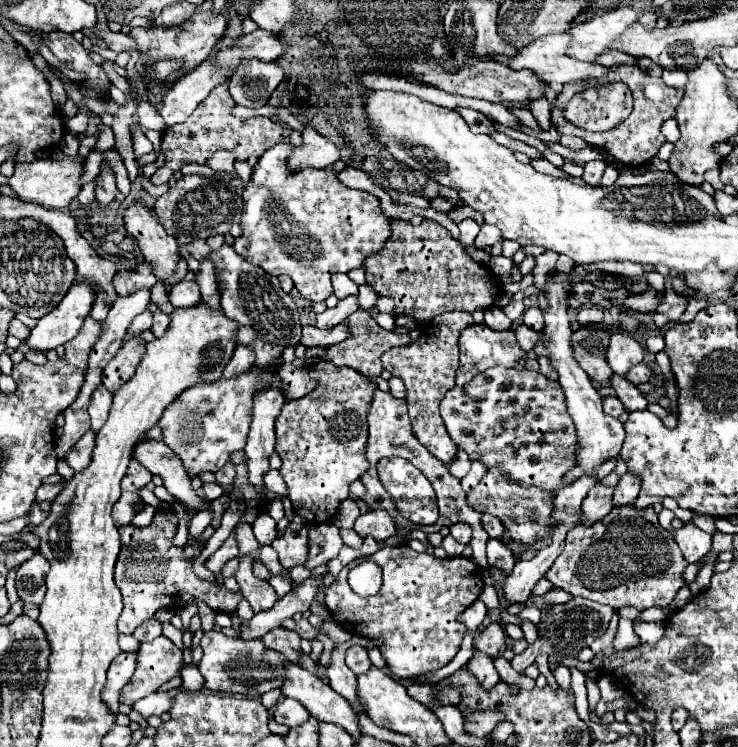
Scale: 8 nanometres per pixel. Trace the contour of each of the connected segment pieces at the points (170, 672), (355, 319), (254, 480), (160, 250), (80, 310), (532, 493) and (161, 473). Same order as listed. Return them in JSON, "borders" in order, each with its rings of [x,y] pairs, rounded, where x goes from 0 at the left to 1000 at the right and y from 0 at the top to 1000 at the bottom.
{"borders":[[[[224,851],[210,854],[205,859],[191,861],[184,901],[179,904],[176,914],[165,922],[163,941],[179,944],[182,938],[209,928],[220,914],[238,906],[247,896],[247,869],[241,869]]],[[[482,416],[477,419],[472,427],[472,440],[474,440],[474,448],[463,456],[463,459],[455,459],[450,465],[442,467],[442,475],[439,481],[458,489],[458,491],[477,491],[482,494],[485,499],[491,502],[515,502],[518,497],[518,483],[515,483],[515,475],[531,465],[545,465],[545,462],[553,462],[556,459],[556,451],[553,448],[537,448],[534,443],[520,443],[499,419],[493,416]]],[[[379,518],[347,523],[341,545],[341,569],[331,606],[336,612],[336,641],[350,655],[358,652],[358,633],[363,631],[363,612],[371,604],[371,561],[388,539]]],[[[192,272],[171,280],[168,301],[179,317],[184,317],[187,331],[206,357],[214,376],[233,384],[238,371],[238,355],[244,349],[244,331],[233,315],[222,309],[209,285]]],[[[100,379],[89,398],[65,422],[51,427],[51,435],[35,454],[38,467],[62,473],[79,462],[98,456],[111,438],[111,430],[122,419],[125,403],[127,390],[114,379]]],[[[661,628],[659,636],[653,639],[653,644],[634,660],[634,673],[645,684],[664,687],[683,700],[686,716],[678,720],[682,727],[694,722],[694,724],[705,724],[721,735],[737,732],[737,724],[732,724],[732,722],[740,719],[743,695],[748,687],[748,668],[751,668],[751,660],[743,660],[743,657],[734,657],[726,652],[699,649],[699,644],[688,644],[688,639],[683,639],[683,633],[678,633],[678,628]]],[[[190,590],[182,601],[182,614],[187,614],[206,636],[214,636],[225,655],[230,657],[252,681],[279,684],[285,671],[274,668],[263,652],[257,639],[249,633],[249,622],[244,614],[222,596],[222,590]]]]}

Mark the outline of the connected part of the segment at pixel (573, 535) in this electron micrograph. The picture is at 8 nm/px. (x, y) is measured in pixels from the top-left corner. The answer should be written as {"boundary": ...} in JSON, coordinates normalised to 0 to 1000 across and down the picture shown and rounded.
{"boundary":[[[851,676],[851,679],[832,679],[816,697],[810,697],[802,705],[780,703],[770,714],[764,738],[751,751],[748,762],[743,762],[740,775],[745,775],[753,786],[762,786],[764,791],[775,797],[786,797],[827,813],[856,810],[864,818],[870,818],[878,813],[908,810],[908,805],[916,799],[921,786],[932,783],[927,775],[930,759],[932,759],[932,751],[927,751],[927,743],[921,740],[921,732],[913,724],[913,714],[894,705],[886,679],[862,681],[859,676]]]}

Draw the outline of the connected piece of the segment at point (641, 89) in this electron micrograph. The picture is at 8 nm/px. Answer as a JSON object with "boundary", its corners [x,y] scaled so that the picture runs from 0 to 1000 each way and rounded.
{"boundary":[[[837,87],[829,92],[827,98],[827,106],[829,108],[843,108],[846,114],[851,114],[851,119],[856,122],[859,127],[859,146],[856,146],[856,154],[851,159],[846,159],[840,167],[818,175],[818,178],[801,178],[775,167],[772,162],[764,159],[764,143],[770,141],[770,135],[797,119],[799,114],[805,116],[808,111],[805,108],[791,108],[791,111],[770,111],[762,116],[762,122],[756,124],[756,133],[753,133],[753,141],[748,146],[748,165],[756,170],[756,175],[762,181],[780,181],[780,183],[789,183],[791,189],[797,189],[797,194],[805,194],[805,197],[816,197],[821,205],[827,205],[829,210],[835,210],[840,218],[846,221],[859,221],[859,224],[867,224],[867,221],[875,221],[883,210],[889,210],[892,199],[900,194],[900,181],[894,178],[894,170],[902,159],[911,159],[916,154],[916,141],[924,135],[924,127],[927,122],[924,119],[911,119],[905,116],[894,103],[883,103],[878,98],[873,98],[864,87]]]}

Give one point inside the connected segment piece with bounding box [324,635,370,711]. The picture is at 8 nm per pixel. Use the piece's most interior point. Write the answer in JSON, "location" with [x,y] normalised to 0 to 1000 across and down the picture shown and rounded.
{"location":[463,910]}

